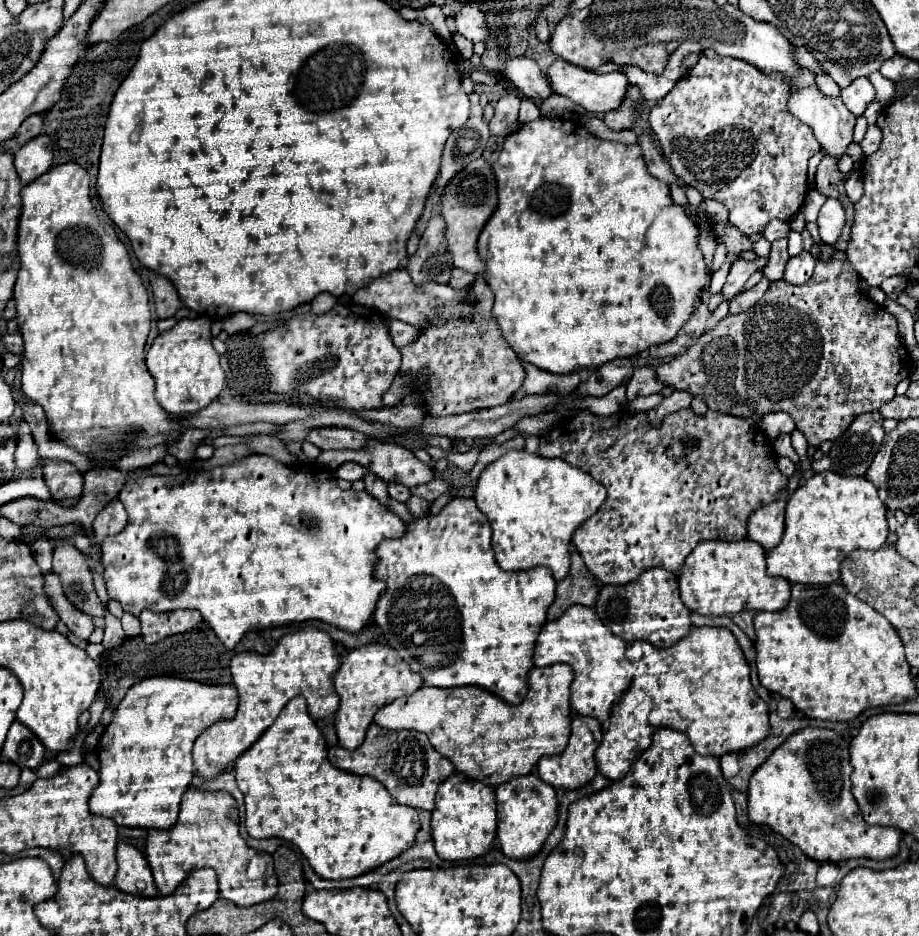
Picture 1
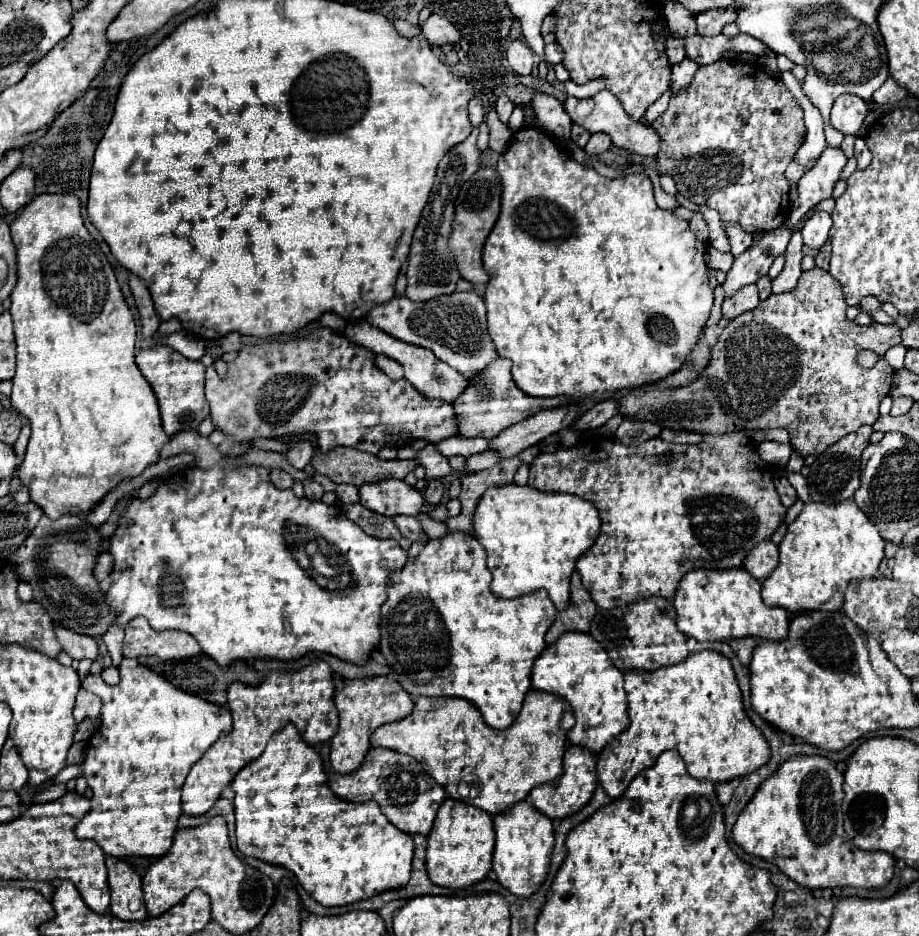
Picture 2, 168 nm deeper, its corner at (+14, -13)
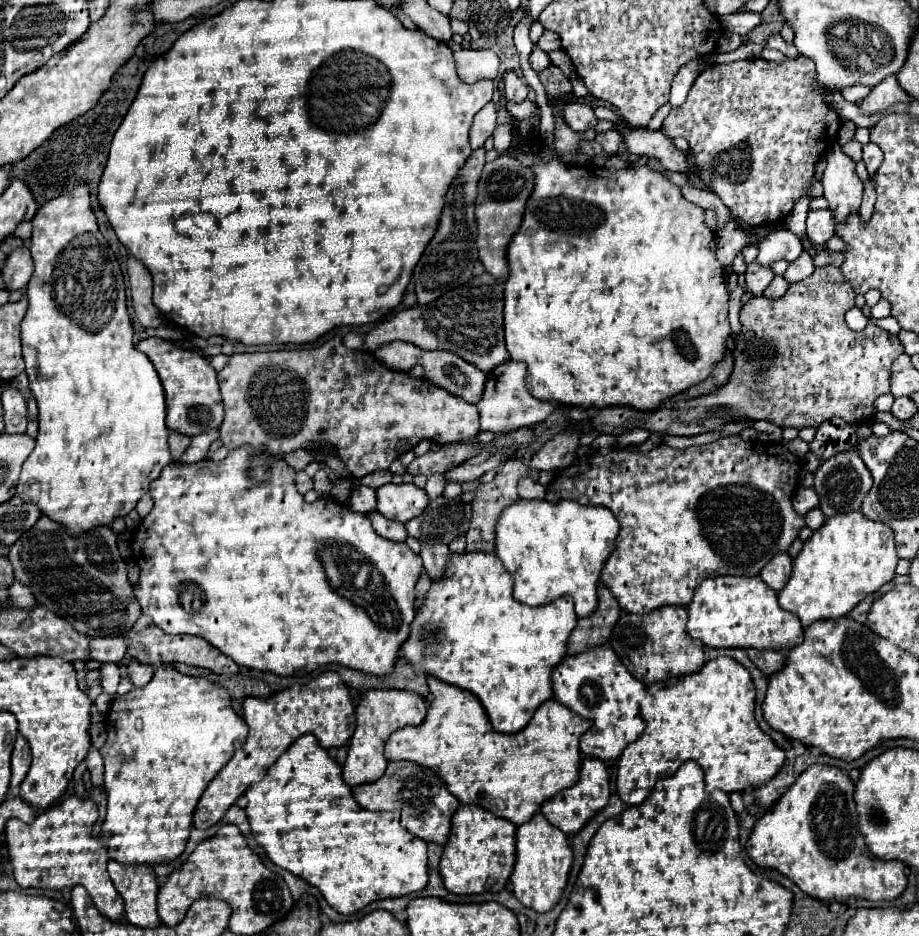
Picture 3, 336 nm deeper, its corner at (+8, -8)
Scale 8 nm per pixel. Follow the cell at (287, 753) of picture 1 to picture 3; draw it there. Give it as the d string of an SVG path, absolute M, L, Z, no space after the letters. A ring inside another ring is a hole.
M303 734L299 736L281 756L279 760L267 770L265 778L251 784L245 792L249 804L245 808L247 812L247 820L249 820L249 826L251 826L251 836L253 840L267 852L269 860L275 864L275 866L281 866L285 870L289 870L291 874L307 880L311 886L317 886L323 894L323 898L327 900L327 904L331 908L335 908L337 912L341 914L353 914L357 910L361 910L363 906L367 906L369 902L373 900L383 900L383 898L395 898L395 896L407 896L411 892L417 892L417 890L423 890L425 884L427 884L427 842L413 836L411 832L407 832L401 824L399 824L399 812L371 812L371 810L365 810L365 808L359 808L351 796L351 786L347 786L343 782L343 776L341 776L341 766L327 754L327 750L315 740L315 736L311 734Z

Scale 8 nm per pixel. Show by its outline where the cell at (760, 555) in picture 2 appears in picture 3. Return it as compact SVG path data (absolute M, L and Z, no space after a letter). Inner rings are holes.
M779 552L775 554L765 568L761 570L761 580L771 586L773 590L781 590L783 584L787 584L789 576L791 576L791 556L787 552Z

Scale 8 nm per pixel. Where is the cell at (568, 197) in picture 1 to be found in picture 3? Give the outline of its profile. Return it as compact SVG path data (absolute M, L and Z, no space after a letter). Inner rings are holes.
M539 154L537 162L531 168L535 174L535 188L525 204L521 226L507 246L509 276L503 292L505 344L511 360L527 364L527 390L539 400L559 404L599 408L607 404L625 404L639 410L651 410L669 396L705 380L711 374L711 368L723 358L725 338L731 336L731 330L727 320L729 292L725 288L723 266L715 258L715 232L707 228L703 208L685 200L675 184L671 184L659 170L647 164L633 170L613 172L611 178L599 178L585 166L569 166L559 158L551 158L545 162Z

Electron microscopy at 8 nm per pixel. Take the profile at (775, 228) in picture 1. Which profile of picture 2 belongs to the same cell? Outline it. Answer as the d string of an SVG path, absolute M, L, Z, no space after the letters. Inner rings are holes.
M729 225L727 237L729 237L729 241L731 241L731 253L733 253L735 257L737 257L741 251L749 249L751 243L753 243L753 237L751 237L747 231L743 231L739 225Z

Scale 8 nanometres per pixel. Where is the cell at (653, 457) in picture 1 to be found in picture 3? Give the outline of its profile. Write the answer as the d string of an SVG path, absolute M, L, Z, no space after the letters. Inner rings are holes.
M727 436L727 438L719 438L717 442L705 444L705 446L697 446L697 448L685 448L685 450L677 450L671 448L667 444L659 444L649 452L639 452L633 448L613 448L609 454L605 454L599 460L597 470L581 470L579 466L567 466L561 470L555 470L553 480L547 484L547 494L545 500L547 502L559 502L559 500L567 500L569 496L583 496L583 502L603 502L619 520L619 536L615 540L615 550L609 556L609 560L603 564L601 570L601 582L611 590L611 594L617 598L619 606L625 612L633 612L633 614L647 614L659 606L665 604L679 604L685 606L691 602L695 584L699 584L701 578L707 576L715 576L715 574L731 574L731 576L755 576L761 572L763 564L767 564L767 560L771 560L771 556L775 556L777 552L787 552L787 548L791 546L791 542L797 538L797 530L805 526L805 518L795 514L795 510L791 508L791 496L795 492L797 486L797 476L799 476L799 460L783 446L783 444L763 444L757 440L743 440L741 436Z

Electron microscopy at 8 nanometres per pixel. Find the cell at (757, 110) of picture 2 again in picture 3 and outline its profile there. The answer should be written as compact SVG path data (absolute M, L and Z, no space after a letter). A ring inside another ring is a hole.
M805 56L795 60L787 58L783 64L767 62L763 58L715 64L697 76L687 100L673 108L663 122L661 130L669 138L681 136L689 142L693 174L707 190L717 194L733 216L745 226L761 226L787 218L795 200L811 178L813 162L829 152L837 142L839 116L823 102L819 94L811 90L813 78L815 62L807 60Z

